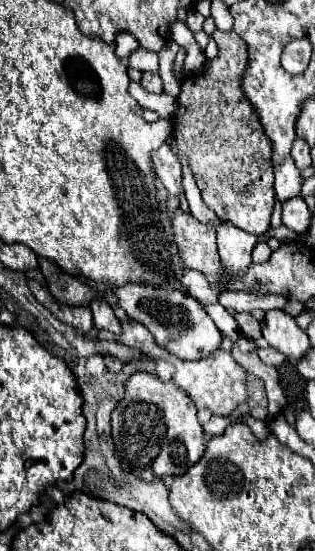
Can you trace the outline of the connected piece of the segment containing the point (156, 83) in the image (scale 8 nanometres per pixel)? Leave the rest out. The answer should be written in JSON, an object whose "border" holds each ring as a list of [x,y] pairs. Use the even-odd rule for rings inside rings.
{"border":[[[142,74],[142,80],[140,80],[140,86],[152,94],[162,94],[162,80],[158,74]]]}

